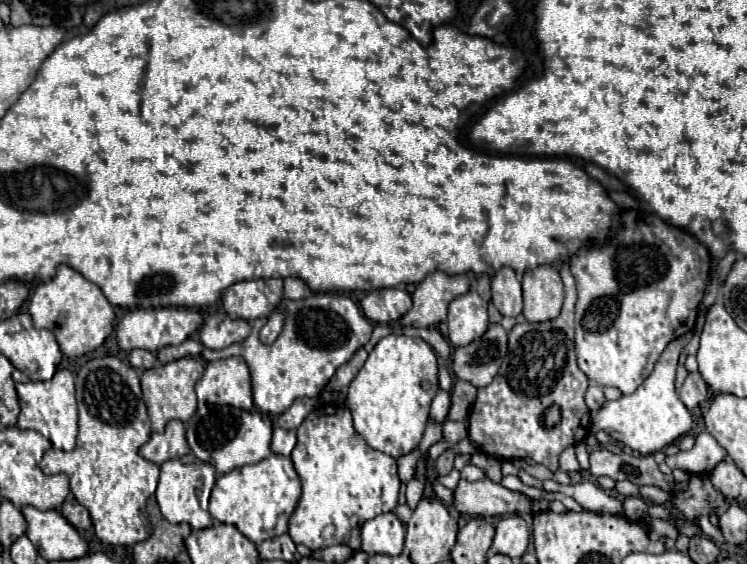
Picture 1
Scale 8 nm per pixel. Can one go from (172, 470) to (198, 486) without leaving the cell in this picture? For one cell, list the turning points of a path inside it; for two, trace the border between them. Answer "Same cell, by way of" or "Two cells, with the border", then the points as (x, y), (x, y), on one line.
Same cell, by way of (190, 473)

